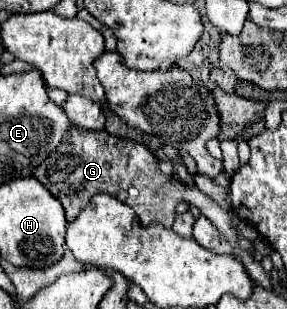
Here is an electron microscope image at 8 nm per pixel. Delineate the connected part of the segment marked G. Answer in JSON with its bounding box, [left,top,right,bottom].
[33,126,271,288]

